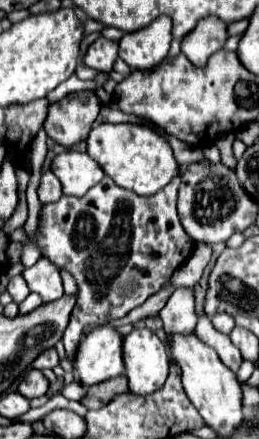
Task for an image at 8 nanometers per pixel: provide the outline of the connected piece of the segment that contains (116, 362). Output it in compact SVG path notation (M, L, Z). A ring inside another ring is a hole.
M112 326L96 328L82 340L74 360L74 372L86 388L88 384L98 384L124 372L122 342L124 336Z

